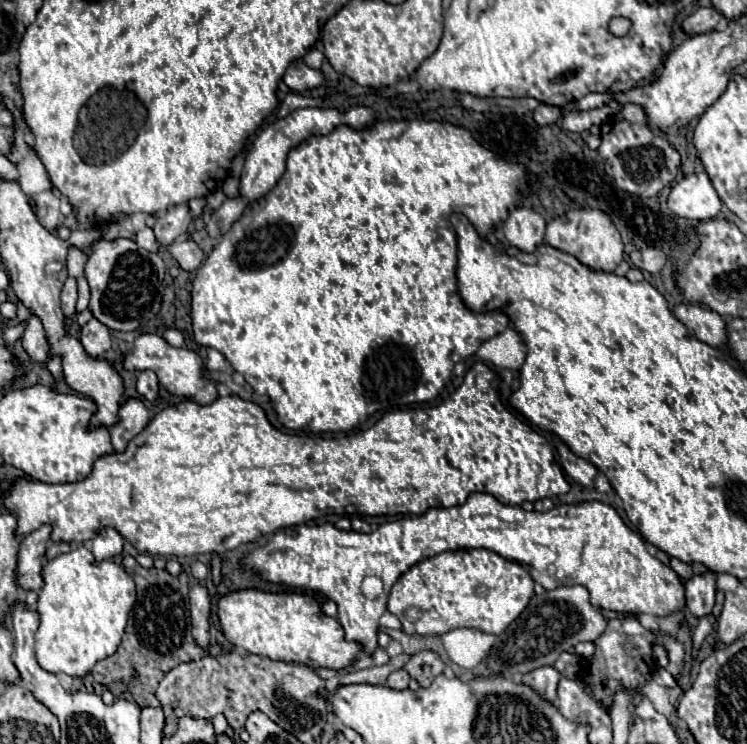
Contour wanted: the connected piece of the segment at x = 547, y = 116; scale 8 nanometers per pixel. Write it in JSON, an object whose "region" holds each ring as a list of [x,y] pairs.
{"region":[[[541,103],[533,115],[535,115],[535,121],[539,123],[539,126],[553,125],[553,123],[559,121],[561,109],[559,107],[553,107],[553,105]]]}

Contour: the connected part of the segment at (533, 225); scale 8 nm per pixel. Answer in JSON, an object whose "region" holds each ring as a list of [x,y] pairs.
{"region":[[[519,207],[509,213],[507,221],[503,223],[503,233],[511,247],[517,247],[523,253],[531,253],[543,245],[545,221],[539,213]]]}

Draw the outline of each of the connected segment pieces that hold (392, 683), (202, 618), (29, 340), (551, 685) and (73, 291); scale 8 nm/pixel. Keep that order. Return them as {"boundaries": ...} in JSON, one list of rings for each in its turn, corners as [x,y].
{"boundaries":[[[[399,669],[399,671],[393,671],[393,673],[389,675],[387,687],[391,687],[391,689],[407,689],[409,681],[411,681],[411,677],[407,675],[407,671],[405,671],[405,669]]],[[[195,583],[189,591],[191,599],[191,623],[193,623],[193,637],[195,641],[207,649],[209,645],[209,595],[201,583]]],[[[31,317],[29,319],[27,329],[25,329],[23,337],[21,337],[21,343],[23,343],[23,349],[29,353],[29,357],[33,361],[39,361],[39,363],[45,363],[47,361],[49,347],[47,347],[47,341],[45,341],[43,325],[39,323],[37,317]]],[[[553,665],[539,667],[539,669],[529,671],[527,675],[523,675],[523,683],[533,687],[539,695],[543,695],[549,701],[557,699],[557,683],[559,683],[559,679],[561,679],[561,673]]],[[[67,277],[63,291],[61,291],[61,307],[63,307],[65,317],[75,315],[75,303],[77,303],[77,279]]]]}

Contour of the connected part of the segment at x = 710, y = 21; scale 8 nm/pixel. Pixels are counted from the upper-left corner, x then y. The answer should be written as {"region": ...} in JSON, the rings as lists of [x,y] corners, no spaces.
{"region":[[[699,7],[693,15],[689,15],[685,21],[683,21],[683,29],[685,33],[693,35],[693,33],[707,33],[707,31],[713,31],[719,23],[723,15],[715,9],[715,7]]]}

